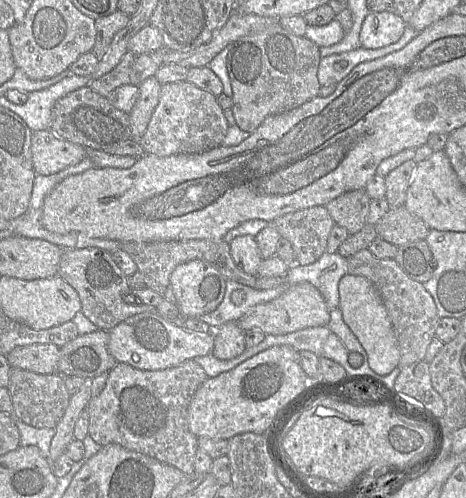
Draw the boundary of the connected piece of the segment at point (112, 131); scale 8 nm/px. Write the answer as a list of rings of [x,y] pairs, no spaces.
[[[89,86],[76,89],[55,102],[50,130],[61,139],[105,153],[108,148],[132,139],[129,115],[112,106],[106,97]]]

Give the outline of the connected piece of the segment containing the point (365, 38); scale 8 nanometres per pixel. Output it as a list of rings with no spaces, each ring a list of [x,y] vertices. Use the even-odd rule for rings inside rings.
[[[370,12],[364,19],[359,40],[364,49],[379,49],[396,43],[407,24],[390,12]]]

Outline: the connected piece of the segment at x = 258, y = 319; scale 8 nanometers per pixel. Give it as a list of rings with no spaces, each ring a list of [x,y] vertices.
[[[300,282],[276,299],[252,307],[237,324],[244,331],[260,329],[266,335],[283,335],[305,328],[327,326],[329,320],[330,310],[318,289],[309,282]]]

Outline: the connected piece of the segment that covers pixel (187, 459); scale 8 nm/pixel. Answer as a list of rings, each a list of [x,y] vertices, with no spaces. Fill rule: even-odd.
[[[192,359],[187,360],[178,366],[174,366],[174,367],[163,369],[163,370],[156,370],[156,371],[141,370],[141,369],[132,367],[129,364],[117,362],[116,365],[108,372],[106,385],[104,389],[102,390],[102,392],[97,397],[91,398],[91,400],[89,401],[86,407],[89,413],[88,433],[91,436],[91,438],[101,447],[108,444],[118,444],[128,450],[139,452],[149,457],[152,457],[161,463],[174,466],[177,469],[181,470],[186,475],[190,475],[195,472],[194,461],[195,461],[196,452],[199,447],[198,447],[198,437],[194,435],[189,429],[188,407],[197,389],[207,379],[208,379],[208,376],[205,373],[204,369]]]

